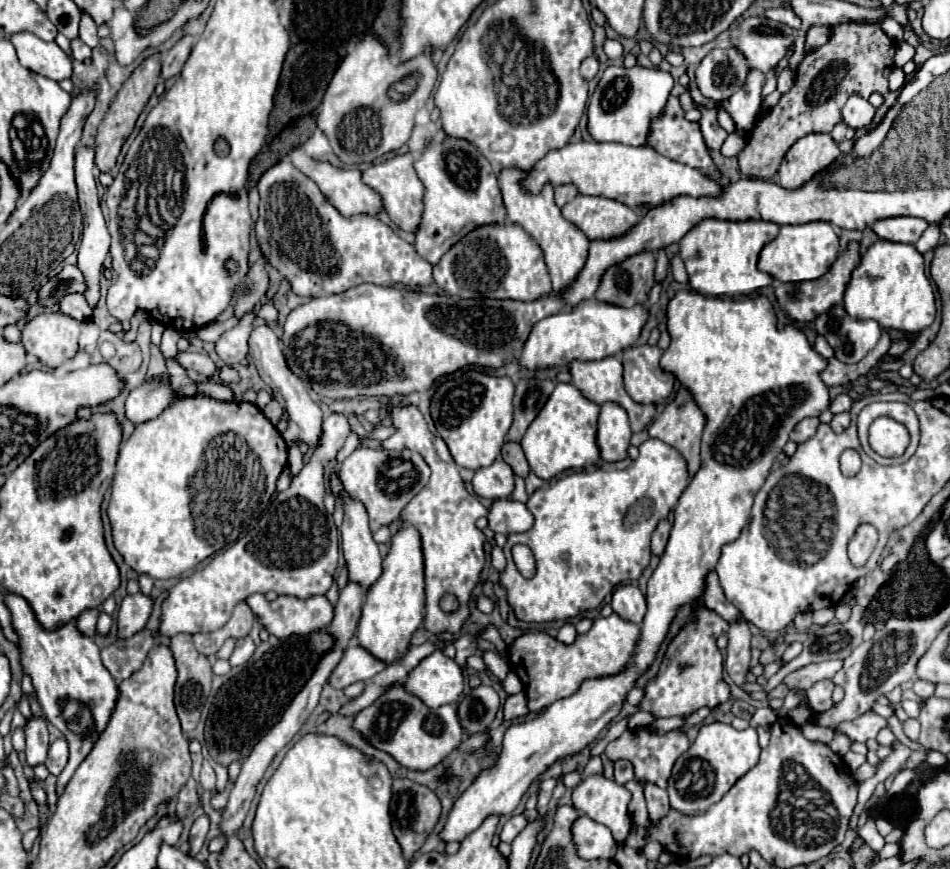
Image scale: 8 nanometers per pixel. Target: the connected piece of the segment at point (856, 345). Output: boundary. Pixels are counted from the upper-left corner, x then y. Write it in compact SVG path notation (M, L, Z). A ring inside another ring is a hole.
M835 305L825 315L819 315L815 329L827 339L835 357L843 363L859 363L881 337L881 327L875 321L851 319L843 305Z

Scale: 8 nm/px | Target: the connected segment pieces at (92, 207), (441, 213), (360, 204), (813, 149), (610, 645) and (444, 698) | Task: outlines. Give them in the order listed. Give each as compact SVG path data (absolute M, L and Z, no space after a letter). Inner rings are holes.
M79 145L77 147L77 155L75 155L75 179L77 179L77 189L79 189L79 207L83 213L83 239L81 239L81 247L79 247L79 271L85 275L85 299L89 303L89 307L97 307L99 301L99 275L101 275L101 267L103 261L109 253L109 231L103 219L103 213L99 209L99 197L97 197L97 183L95 183L95 175L93 175L93 167L95 167L95 153L89 147Z
M453 137L427 141L413 167L425 187L421 227L415 231L415 251L431 265L435 265L465 233L475 227L505 221L507 213L501 201L497 175L483 153L479 153L479 149L469 141Z
M295 147L289 151L289 161L301 171L305 173L309 179L313 179L317 183L317 187L323 191L323 195L329 199L329 203L341 211L341 215L351 217L351 215L359 215L359 213L367 213L367 215L377 215L381 211L381 197L379 193L375 193L371 187L367 187L361 181L361 171L359 169L341 169L335 167L331 163L325 161L317 161L311 159L309 155L305 155L303 147Z
M809 133L797 139L797 143L793 143L793 147L785 153L785 159L777 171L779 185L785 189L797 189L815 173L829 167L839 155L839 147L831 135Z
M611 613L609 617L597 617L593 627L587 633L577 635L571 645L565 645L547 633L525 633L517 637L507 647L509 667L513 673L517 673L525 687L529 711L537 713L549 703L575 693L581 681L589 677L605 677L623 671L631 659L637 639L639 625L621 619L617 613Z
M433 651L403 681L403 687L419 697L427 707L457 703L463 693L463 685L465 679L461 667L443 655L443 651Z

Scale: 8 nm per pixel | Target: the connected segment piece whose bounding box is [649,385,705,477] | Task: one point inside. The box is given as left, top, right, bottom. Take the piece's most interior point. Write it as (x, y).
(680, 423)

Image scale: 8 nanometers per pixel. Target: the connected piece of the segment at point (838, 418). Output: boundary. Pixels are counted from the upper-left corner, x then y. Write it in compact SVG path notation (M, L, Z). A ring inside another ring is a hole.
M845 411L845 413L837 413L837 415L833 415L833 419L831 419L831 429L835 431L835 433L843 433L847 427L849 427L849 413Z

